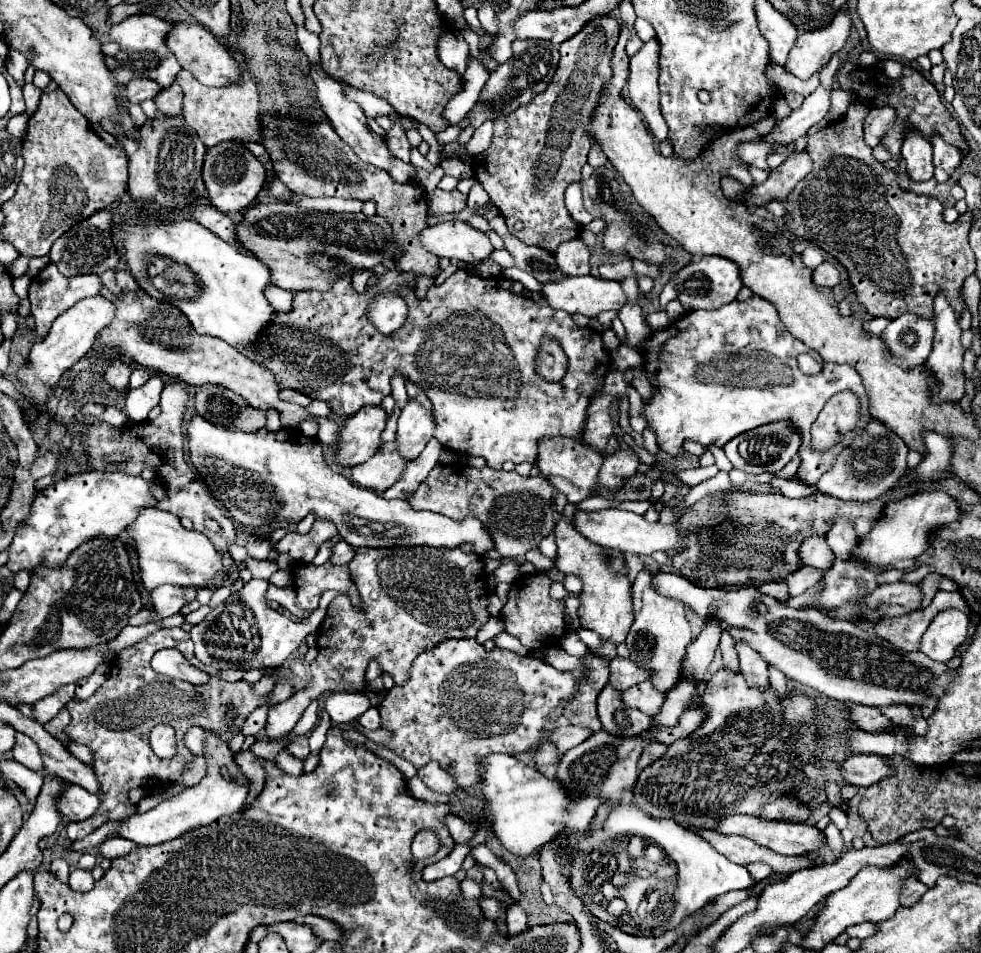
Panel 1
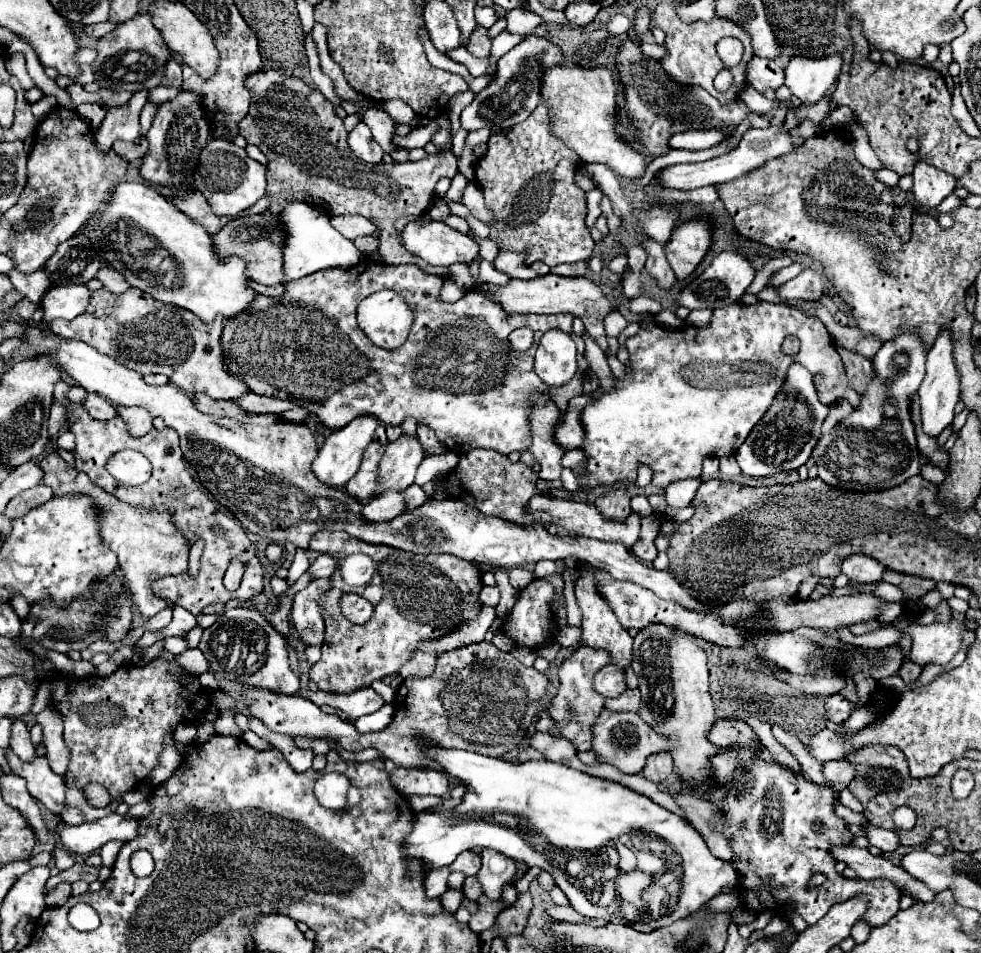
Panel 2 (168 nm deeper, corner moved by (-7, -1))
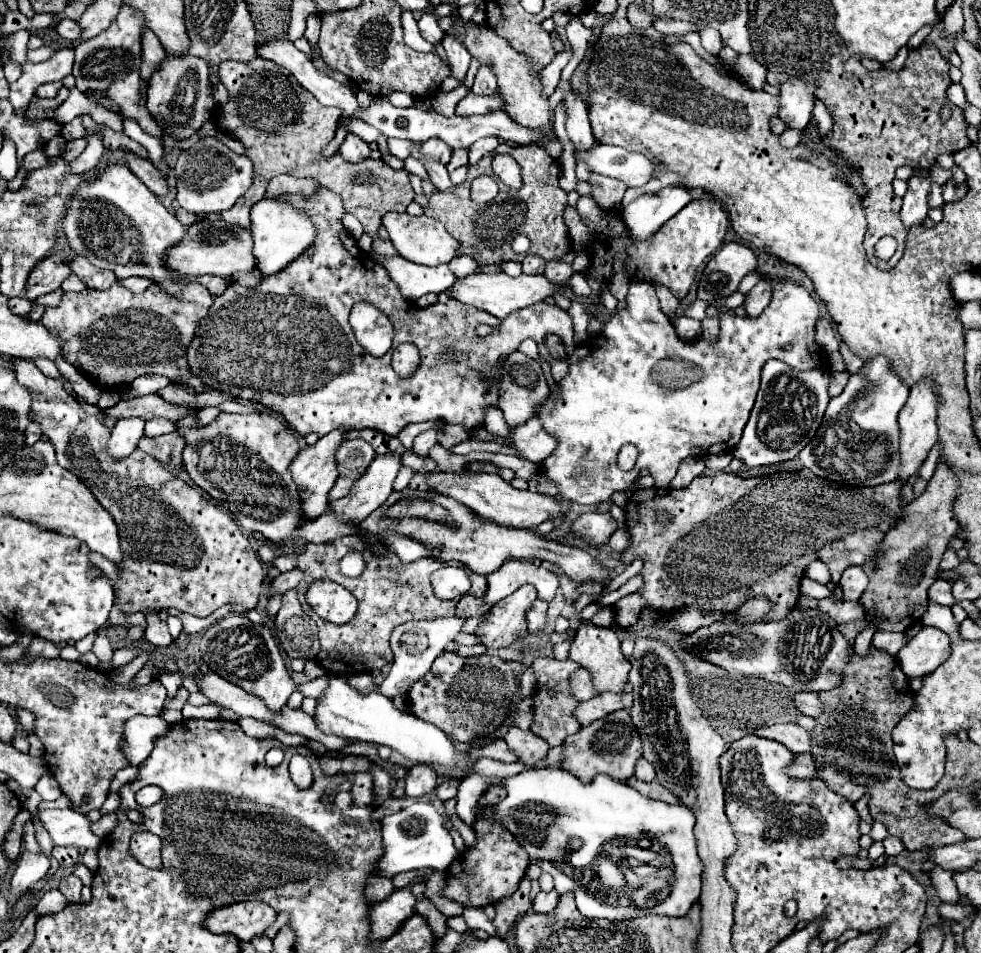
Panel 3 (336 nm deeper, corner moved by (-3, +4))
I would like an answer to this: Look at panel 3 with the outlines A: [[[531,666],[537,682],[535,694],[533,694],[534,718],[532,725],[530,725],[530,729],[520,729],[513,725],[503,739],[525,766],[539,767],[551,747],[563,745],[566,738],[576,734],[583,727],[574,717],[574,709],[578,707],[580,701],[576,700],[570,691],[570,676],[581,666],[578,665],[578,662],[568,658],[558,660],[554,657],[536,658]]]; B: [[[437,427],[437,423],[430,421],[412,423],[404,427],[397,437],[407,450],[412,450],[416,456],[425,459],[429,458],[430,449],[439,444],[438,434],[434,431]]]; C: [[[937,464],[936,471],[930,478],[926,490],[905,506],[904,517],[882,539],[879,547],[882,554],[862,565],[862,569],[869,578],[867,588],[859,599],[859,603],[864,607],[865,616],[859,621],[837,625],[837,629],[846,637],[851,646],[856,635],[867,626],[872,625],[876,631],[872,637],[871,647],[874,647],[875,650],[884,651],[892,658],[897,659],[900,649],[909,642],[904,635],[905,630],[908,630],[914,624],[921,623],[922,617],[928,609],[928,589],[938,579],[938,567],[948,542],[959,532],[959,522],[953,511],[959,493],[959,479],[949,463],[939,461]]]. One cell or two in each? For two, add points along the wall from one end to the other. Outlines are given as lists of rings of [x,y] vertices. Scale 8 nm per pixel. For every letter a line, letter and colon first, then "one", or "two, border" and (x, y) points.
A: two, border (528, 729), (531, 729), (537, 736), (541, 737), (550, 747)
B: two, border (433, 431), (421, 432), (412, 441), (411, 449)
C: two, border (876, 630), (890, 631), (903, 633)

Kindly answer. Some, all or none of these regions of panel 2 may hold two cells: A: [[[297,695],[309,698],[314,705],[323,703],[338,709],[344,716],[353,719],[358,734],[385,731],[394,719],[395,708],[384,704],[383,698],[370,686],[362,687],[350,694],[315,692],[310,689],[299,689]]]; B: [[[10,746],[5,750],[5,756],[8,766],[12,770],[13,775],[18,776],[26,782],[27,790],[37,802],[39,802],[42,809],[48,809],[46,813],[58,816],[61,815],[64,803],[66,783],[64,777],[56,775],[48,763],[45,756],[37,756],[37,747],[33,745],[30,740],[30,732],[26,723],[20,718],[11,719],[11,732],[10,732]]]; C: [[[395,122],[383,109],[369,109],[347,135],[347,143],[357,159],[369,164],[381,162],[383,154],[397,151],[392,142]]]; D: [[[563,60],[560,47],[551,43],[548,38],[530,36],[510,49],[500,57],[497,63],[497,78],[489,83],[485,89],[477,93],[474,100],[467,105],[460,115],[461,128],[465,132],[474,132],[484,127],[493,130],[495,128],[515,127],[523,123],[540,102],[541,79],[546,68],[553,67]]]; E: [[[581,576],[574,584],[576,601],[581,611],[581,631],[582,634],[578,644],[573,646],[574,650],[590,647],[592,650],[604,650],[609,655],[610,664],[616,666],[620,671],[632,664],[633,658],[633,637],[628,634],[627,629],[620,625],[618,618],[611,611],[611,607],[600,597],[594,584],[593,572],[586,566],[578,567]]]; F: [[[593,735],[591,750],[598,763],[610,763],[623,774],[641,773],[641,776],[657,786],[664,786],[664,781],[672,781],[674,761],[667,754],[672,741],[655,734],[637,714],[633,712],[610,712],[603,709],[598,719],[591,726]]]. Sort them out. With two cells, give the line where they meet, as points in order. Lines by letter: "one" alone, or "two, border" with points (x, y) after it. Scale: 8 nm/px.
A: two, border (383, 704), (373, 712), (358, 716), (354, 720)
B: two, border (9, 749), (21, 759), (29, 760), (37, 757)
C: two, border (361, 121), (367, 126), (371, 136), (379, 144), (383, 153)
D: one
E: one
F: two, border (666, 751), (661, 750), (652, 754), (645, 761), (640, 772)

